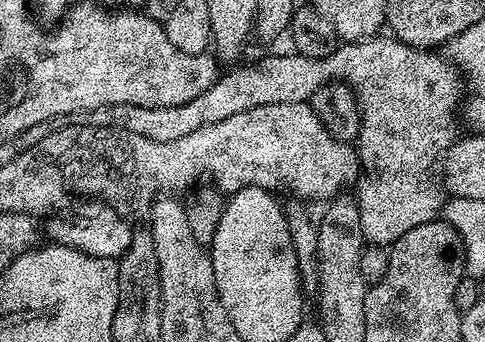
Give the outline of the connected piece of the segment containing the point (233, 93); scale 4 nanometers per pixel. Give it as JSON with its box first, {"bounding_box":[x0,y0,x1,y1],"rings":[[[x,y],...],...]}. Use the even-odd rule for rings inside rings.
{"bounding_box":[24,34,462,246],"rings":[[[377,34],[375,36],[367,36],[364,40],[353,40],[351,42],[341,43],[326,58],[306,58],[299,54],[291,54],[292,56],[264,56],[261,60],[256,60],[253,64],[246,64],[242,68],[236,68],[233,72],[225,71],[217,80],[214,86],[210,86],[210,90],[206,90],[203,94],[198,94],[198,98],[190,98],[190,102],[186,102],[182,106],[130,106],[129,104],[107,104],[101,108],[95,108],[89,112],[75,112],[74,114],[66,114],[65,116],[55,116],[53,120],[43,120],[38,122],[38,126],[30,126],[28,130],[28,140],[24,140],[24,144],[31,144],[32,147],[38,146],[38,142],[42,142],[42,138],[49,136],[51,132],[57,128],[69,128],[70,126],[94,126],[95,128],[121,128],[130,134],[142,134],[142,138],[154,138],[154,142],[174,142],[174,138],[186,138],[186,134],[194,134],[194,130],[202,130],[202,126],[210,126],[210,122],[222,122],[222,118],[230,118],[230,114],[242,114],[246,110],[250,110],[254,106],[266,106],[267,104],[281,104],[282,102],[298,102],[303,104],[311,101],[312,95],[322,86],[333,82],[343,82],[352,89],[356,100],[360,105],[360,132],[358,135],[358,155],[361,165],[365,169],[368,168],[376,176],[365,175],[359,181],[360,196],[358,195],[358,203],[360,206],[360,217],[362,218],[362,234],[368,244],[379,244],[381,246],[390,246],[398,238],[402,238],[402,234],[406,234],[406,230],[414,230],[414,226],[422,226],[426,222],[437,219],[441,215],[442,209],[446,203],[445,193],[442,191],[441,185],[436,184],[428,177],[428,171],[432,167],[441,163],[442,157],[447,152],[448,147],[457,139],[456,133],[456,116],[458,120],[458,109],[462,104],[462,77],[455,64],[451,60],[445,58],[439,51],[429,50],[426,48],[415,48],[409,44],[403,44],[401,40],[397,40],[391,34]]]}

